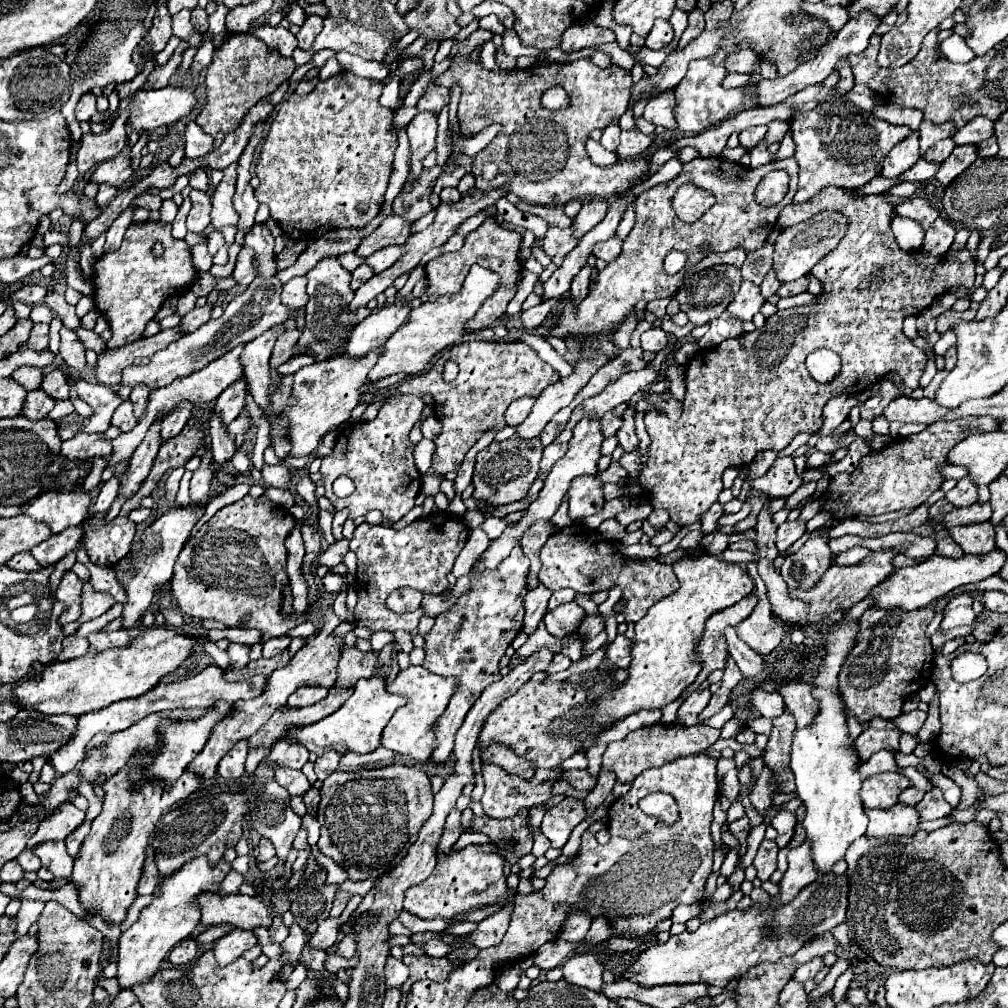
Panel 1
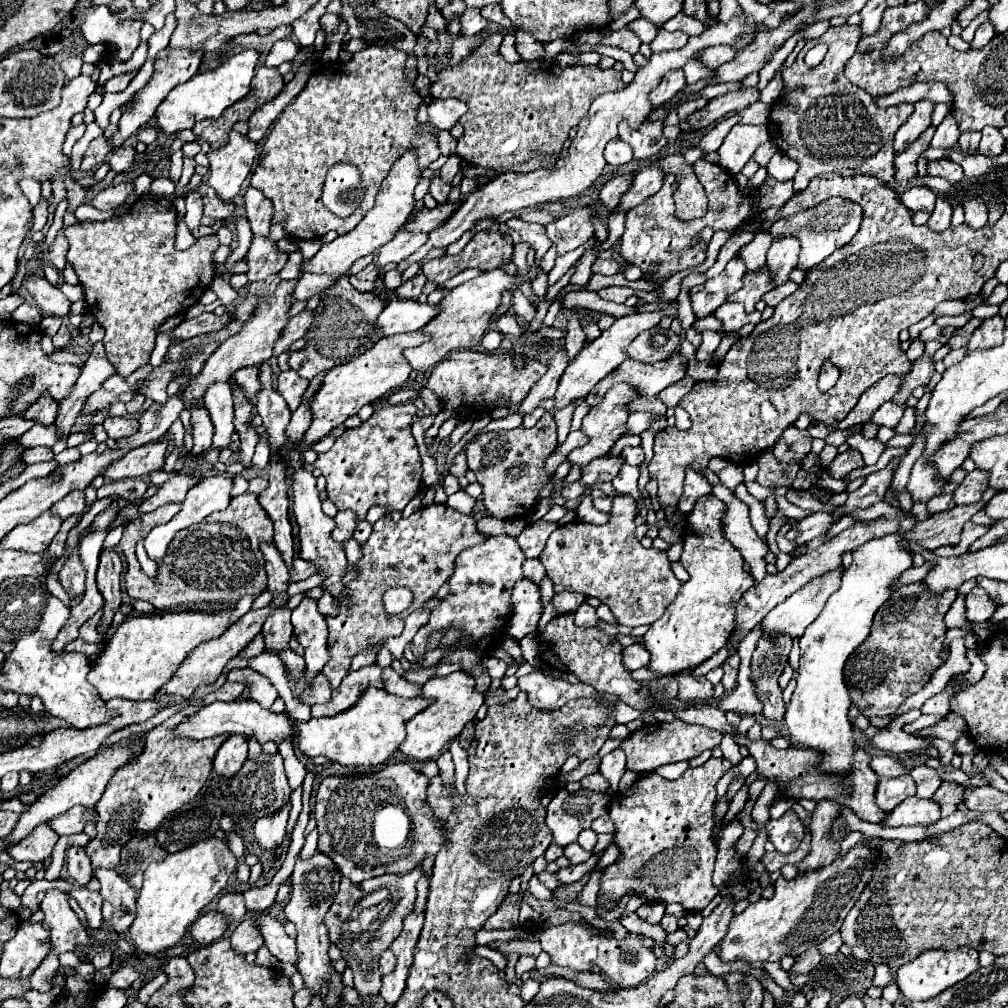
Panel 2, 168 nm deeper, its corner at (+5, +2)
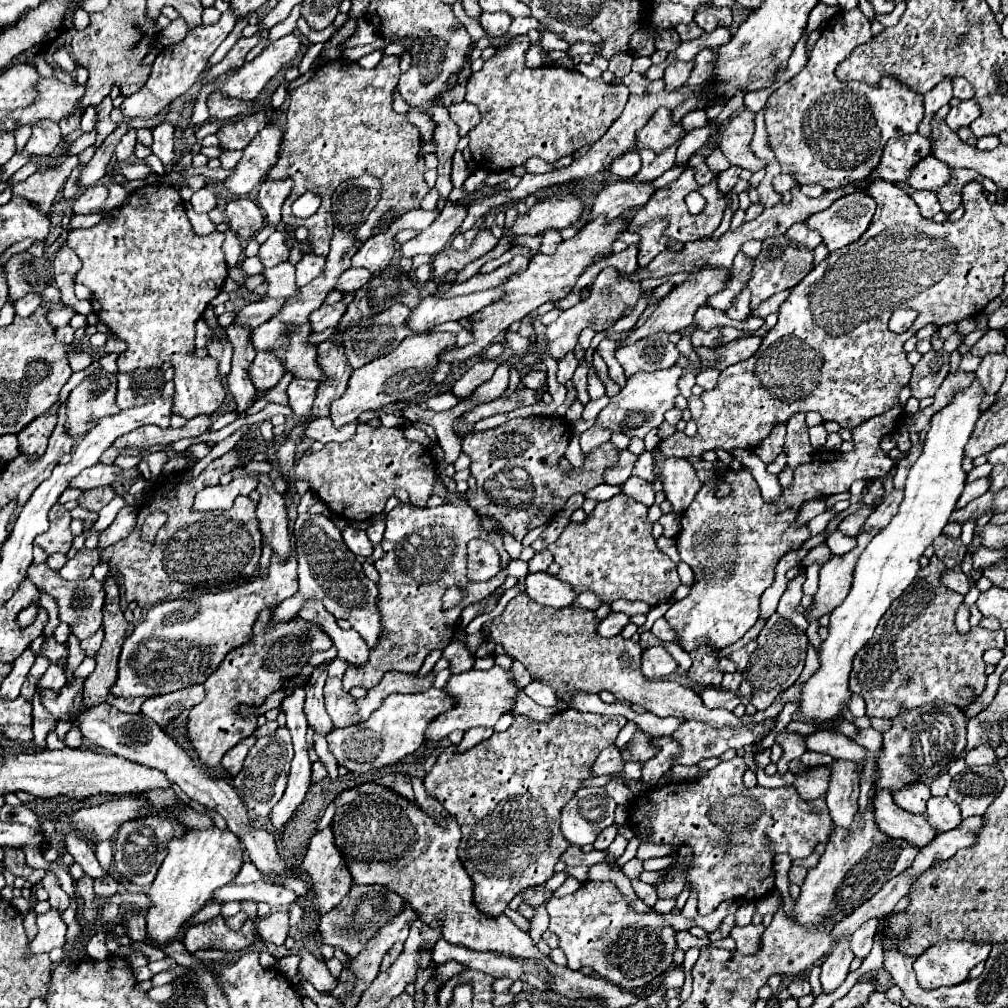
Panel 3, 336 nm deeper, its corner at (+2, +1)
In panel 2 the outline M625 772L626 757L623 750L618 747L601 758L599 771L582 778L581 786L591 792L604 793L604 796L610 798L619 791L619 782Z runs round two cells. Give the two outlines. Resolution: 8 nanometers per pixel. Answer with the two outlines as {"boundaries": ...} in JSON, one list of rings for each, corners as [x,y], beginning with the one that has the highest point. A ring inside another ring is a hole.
{"boundaries":[[[[618,747],[601,758],[599,771],[609,784],[608,790],[603,791],[604,796],[610,798],[611,795],[619,791],[620,779],[627,772],[626,757],[623,750]]],[[[596,771],[588,776],[584,776],[581,780],[581,786],[586,790],[591,790],[591,792],[603,793],[603,791],[608,790],[607,780],[604,779],[600,771]]]]}

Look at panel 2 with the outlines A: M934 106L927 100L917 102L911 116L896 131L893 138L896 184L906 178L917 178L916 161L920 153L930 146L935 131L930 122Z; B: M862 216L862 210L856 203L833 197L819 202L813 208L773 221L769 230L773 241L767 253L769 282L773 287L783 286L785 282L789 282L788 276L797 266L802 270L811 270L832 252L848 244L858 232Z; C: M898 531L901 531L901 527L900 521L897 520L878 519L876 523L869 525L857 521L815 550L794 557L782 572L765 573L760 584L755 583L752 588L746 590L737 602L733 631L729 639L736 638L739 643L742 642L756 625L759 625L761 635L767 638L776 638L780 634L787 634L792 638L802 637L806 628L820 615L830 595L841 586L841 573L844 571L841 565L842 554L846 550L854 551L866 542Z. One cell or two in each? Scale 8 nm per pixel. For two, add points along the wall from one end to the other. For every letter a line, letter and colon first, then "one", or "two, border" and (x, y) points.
A: two, border (930, 124), (903, 152), (895, 155)
B: two, border (773, 239), (784, 235), (791, 235), (799, 242), (799, 251), (796, 255), (797, 265)
C: two, border (840, 564), (788, 595), (772, 607), (760, 619), (759, 624)

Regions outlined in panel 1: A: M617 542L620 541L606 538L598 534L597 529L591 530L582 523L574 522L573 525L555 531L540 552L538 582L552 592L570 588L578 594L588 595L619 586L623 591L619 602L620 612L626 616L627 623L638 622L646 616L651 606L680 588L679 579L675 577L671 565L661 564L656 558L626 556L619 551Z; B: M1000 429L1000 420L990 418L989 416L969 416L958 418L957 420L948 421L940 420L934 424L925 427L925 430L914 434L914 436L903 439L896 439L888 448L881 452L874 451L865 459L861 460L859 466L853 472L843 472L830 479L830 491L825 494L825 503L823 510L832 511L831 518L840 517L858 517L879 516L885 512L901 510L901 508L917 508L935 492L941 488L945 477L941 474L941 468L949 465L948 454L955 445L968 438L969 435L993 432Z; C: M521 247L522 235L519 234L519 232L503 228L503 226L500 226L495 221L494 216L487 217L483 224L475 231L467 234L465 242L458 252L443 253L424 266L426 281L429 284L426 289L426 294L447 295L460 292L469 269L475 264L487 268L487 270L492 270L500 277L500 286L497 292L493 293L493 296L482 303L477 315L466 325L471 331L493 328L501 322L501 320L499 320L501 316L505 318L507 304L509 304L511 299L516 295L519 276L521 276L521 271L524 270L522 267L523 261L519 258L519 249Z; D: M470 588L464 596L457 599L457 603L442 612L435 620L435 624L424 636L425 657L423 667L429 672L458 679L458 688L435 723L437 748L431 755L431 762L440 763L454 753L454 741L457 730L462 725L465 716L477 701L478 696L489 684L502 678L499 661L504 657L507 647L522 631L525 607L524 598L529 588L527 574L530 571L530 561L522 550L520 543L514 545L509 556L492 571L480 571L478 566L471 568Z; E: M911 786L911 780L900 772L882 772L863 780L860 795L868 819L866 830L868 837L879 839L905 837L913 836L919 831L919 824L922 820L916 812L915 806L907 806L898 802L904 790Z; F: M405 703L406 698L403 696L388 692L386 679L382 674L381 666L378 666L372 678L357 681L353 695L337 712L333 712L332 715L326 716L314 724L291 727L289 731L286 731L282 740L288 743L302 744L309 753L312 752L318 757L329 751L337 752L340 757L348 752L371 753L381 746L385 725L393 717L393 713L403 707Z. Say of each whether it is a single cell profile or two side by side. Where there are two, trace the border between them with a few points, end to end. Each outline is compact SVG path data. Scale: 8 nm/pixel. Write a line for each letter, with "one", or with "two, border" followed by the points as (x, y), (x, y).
A: one
B: one
C: one
D: one
E: two, border (898, 802), (886, 809), (865, 809)
F: one

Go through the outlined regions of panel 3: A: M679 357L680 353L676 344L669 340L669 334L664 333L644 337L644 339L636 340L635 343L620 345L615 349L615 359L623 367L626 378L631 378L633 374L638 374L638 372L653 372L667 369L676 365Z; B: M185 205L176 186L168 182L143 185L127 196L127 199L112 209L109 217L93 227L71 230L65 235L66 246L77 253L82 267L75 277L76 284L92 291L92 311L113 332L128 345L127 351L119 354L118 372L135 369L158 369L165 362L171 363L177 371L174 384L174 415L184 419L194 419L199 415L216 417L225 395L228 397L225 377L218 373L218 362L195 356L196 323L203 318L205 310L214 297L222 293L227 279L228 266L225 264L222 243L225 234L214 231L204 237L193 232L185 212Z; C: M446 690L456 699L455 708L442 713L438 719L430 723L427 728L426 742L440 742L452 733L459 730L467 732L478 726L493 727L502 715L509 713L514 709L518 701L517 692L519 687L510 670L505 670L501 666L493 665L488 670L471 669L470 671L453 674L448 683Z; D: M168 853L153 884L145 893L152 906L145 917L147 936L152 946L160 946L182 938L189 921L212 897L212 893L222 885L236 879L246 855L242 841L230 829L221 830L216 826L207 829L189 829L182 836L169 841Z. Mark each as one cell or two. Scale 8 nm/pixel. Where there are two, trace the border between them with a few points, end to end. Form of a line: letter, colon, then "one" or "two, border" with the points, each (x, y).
A: one
B: one
C: one
D: one

